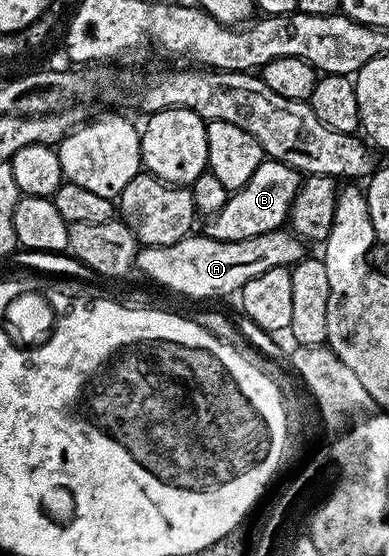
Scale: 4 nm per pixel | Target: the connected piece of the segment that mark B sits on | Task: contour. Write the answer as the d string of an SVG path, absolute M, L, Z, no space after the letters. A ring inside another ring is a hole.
M265 158L258 169L254 169L254 177L250 177L238 191L231 192L226 205L207 220L206 234L218 241L242 241L281 230L288 223L288 214L301 182L301 172L277 159Z

